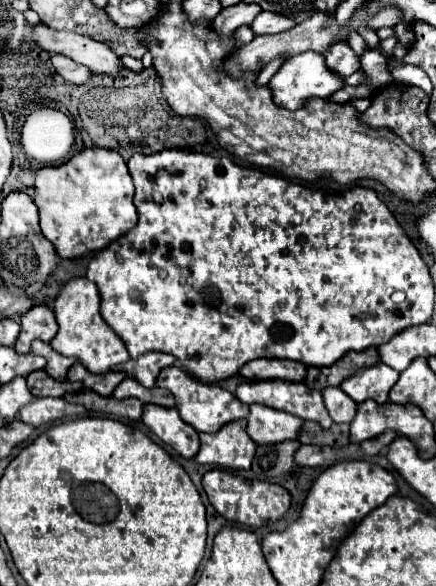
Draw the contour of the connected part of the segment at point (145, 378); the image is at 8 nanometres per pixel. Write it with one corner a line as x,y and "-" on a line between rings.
145,353
139,359
123,365
123,371
127,375
131,373
141,385
153,387
155,379
157,379
157,375
161,371
161,367
173,365
173,361
175,361
175,357
171,357
167,353

